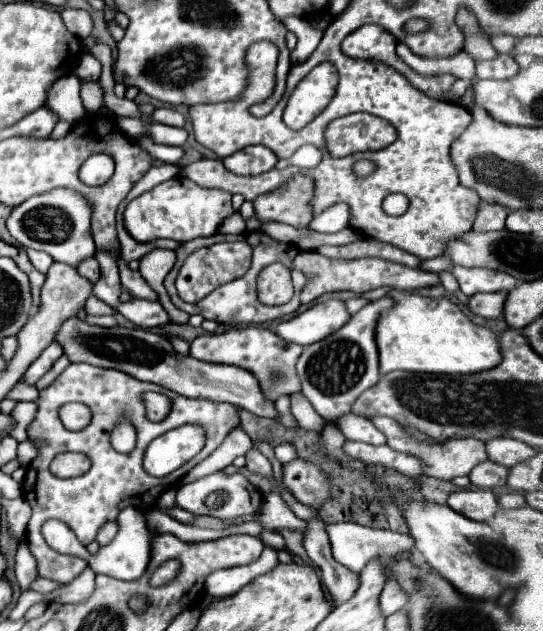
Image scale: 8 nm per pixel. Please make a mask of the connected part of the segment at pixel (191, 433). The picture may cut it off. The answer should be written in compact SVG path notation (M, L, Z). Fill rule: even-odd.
M180 426L152 440L144 456L144 468L148 474L156 478L166 476L180 468L184 462L188 462L192 456L196 456L202 450L202 446L204 430L200 426Z

